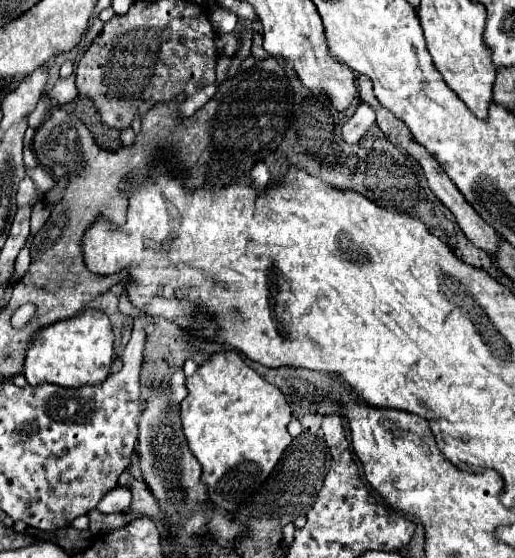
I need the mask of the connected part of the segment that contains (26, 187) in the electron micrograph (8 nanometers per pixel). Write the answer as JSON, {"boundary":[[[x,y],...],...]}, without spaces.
{"boundary":[[[26,176],[19,184],[16,201],[19,207],[26,206],[29,202],[35,201],[37,197],[37,190],[33,180]]]}

